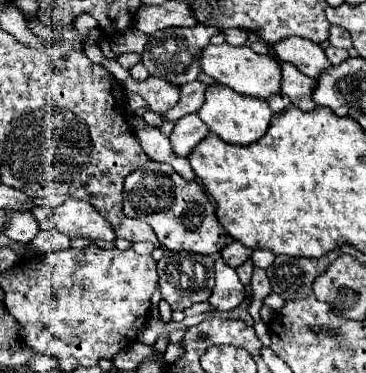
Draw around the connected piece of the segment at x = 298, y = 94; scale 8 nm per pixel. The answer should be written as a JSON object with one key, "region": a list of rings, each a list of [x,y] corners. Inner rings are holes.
{"region":[[[269,50],[269,56],[275,58],[281,66],[281,92],[287,94],[297,108],[301,108],[303,112],[311,112],[315,108],[315,102],[311,100],[311,92],[317,84],[315,78],[307,78],[295,66],[289,66],[289,62],[281,62],[273,54],[273,50]]]}

